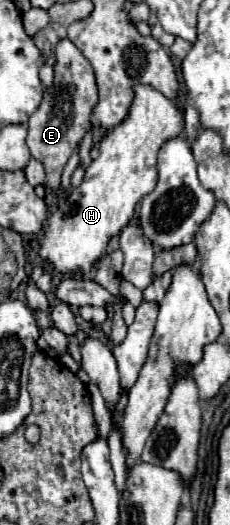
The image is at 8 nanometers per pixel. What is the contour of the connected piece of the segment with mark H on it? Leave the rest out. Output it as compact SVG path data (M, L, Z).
M135 86L135 100L129 108L129 116L123 124L113 128L101 142L99 156L87 168L85 180L79 188L67 196L67 200L49 216L47 226L43 230L43 238L39 240L39 256L51 264L51 270L59 274L75 274L75 272L91 272L91 268L105 254L107 244L113 236L117 236L133 218L137 202L149 194L157 184L157 154L165 140L177 138L183 130L183 116L179 104L165 98L151 86Z

